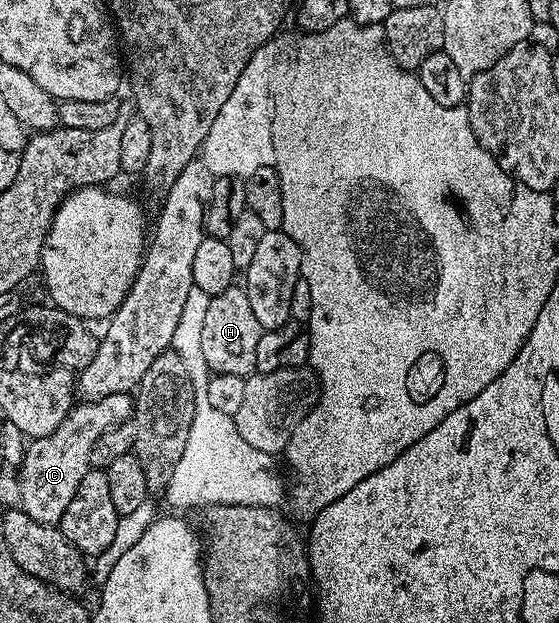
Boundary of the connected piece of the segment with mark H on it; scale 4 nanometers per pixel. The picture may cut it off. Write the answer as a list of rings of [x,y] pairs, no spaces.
[[[231,285],[220,293],[210,296],[208,310],[202,326],[201,348],[204,361],[216,375],[255,374],[256,344],[260,342],[263,330],[260,321],[252,314],[252,305],[248,302],[245,286]]]

